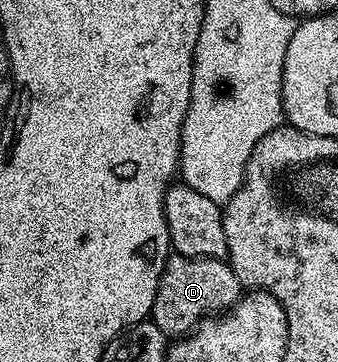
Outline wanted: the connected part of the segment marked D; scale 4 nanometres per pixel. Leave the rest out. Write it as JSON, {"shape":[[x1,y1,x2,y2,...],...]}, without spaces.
{"shape":[[172,253,161,272,149,318,168,336,186,336,203,321,231,309,245,293,231,263,221,258,186,258]]}

